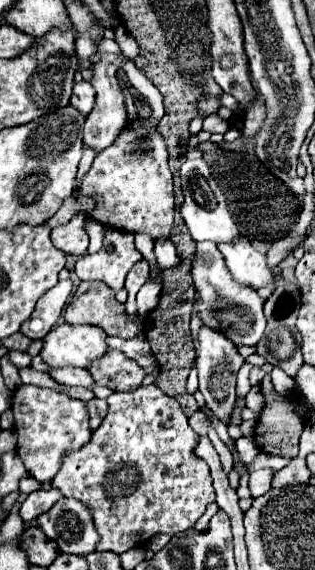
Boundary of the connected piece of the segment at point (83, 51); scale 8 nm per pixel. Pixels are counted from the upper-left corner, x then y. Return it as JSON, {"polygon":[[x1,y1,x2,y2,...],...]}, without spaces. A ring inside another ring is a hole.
{"polygon":[[77,38,75,40,75,56,77,56,77,60,79,62,85,62,85,64,89,64,89,56,93,54,93,46,91,46,91,42,87,42,87,38]]}

